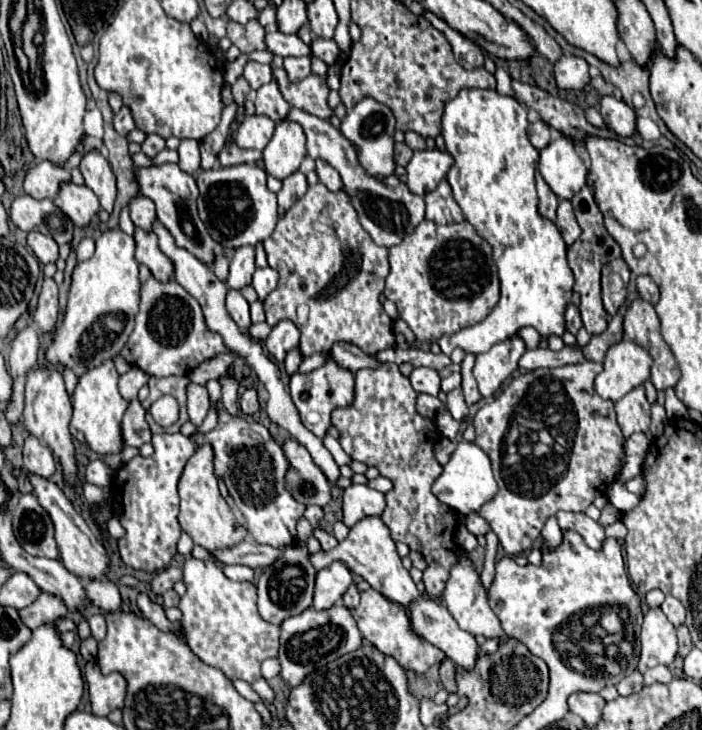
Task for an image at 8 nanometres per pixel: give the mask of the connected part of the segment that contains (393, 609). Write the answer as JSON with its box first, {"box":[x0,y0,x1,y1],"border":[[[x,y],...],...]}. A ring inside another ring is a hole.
{"box":[351,589,445,673],"border":[[[367,589],[365,593],[361,593],[361,603],[359,603],[357,609],[351,611],[351,615],[357,621],[357,627],[359,627],[361,635],[373,647],[377,647],[383,655],[393,657],[403,669],[411,669],[415,673],[425,673],[431,665],[441,663],[445,659],[443,651],[439,651],[425,637],[421,637],[419,633],[415,633],[411,629],[411,623],[409,623],[409,617],[407,617],[403,605],[399,605],[395,601],[389,601],[385,595],[381,595],[375,589]],[[437,651],[439,651],[439,655],[437,655]]]}

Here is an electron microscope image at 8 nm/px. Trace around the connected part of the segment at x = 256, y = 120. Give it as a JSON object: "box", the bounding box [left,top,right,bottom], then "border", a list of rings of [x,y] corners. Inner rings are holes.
{"box":[235,115,275,149],"border":[[[251,115],[243,119],[235,135],[235,143],[243,149],[265,149],[265,145],[273,137],[273,131],[275,121],[271,121],[265,115]]]}

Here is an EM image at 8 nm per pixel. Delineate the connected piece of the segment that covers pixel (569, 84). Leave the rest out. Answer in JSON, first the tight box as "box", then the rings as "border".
{"box":[553,55,589,89],"border":[[[561,55],[553,63],[553,73],[561,89],[583,89],[589,83],[589,65],[575,55]]]}

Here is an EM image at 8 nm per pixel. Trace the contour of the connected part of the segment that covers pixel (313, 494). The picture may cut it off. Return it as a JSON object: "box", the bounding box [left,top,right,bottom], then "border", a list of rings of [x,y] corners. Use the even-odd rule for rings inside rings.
{"box":[281,439,331,507],"border":[[[287,439],[281,445],[289,469],[285,473],[285,489],[303,505],[325,507],[331,501],[331,485],[303,445]]]}

